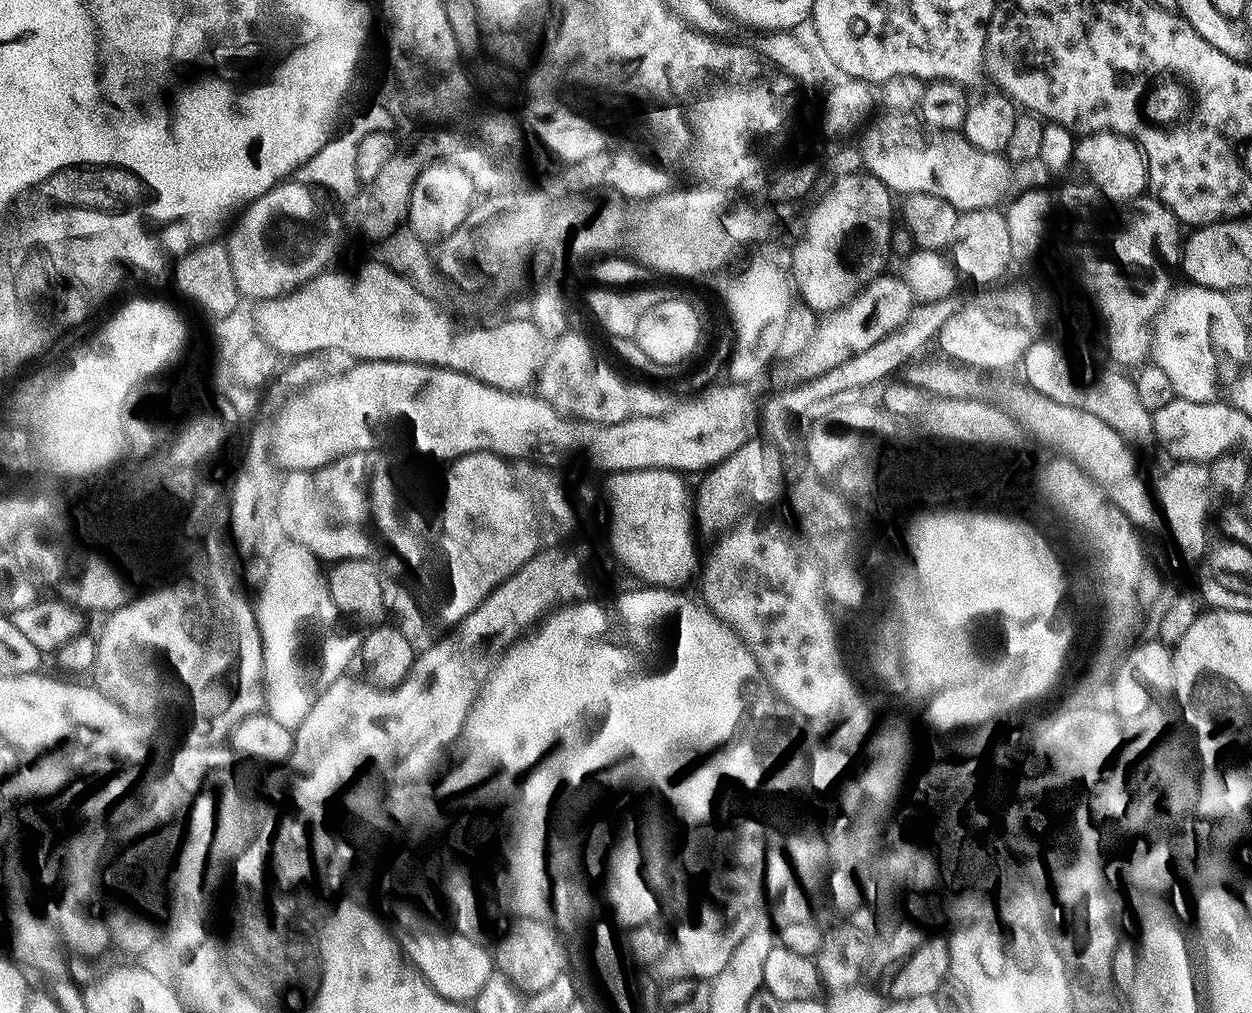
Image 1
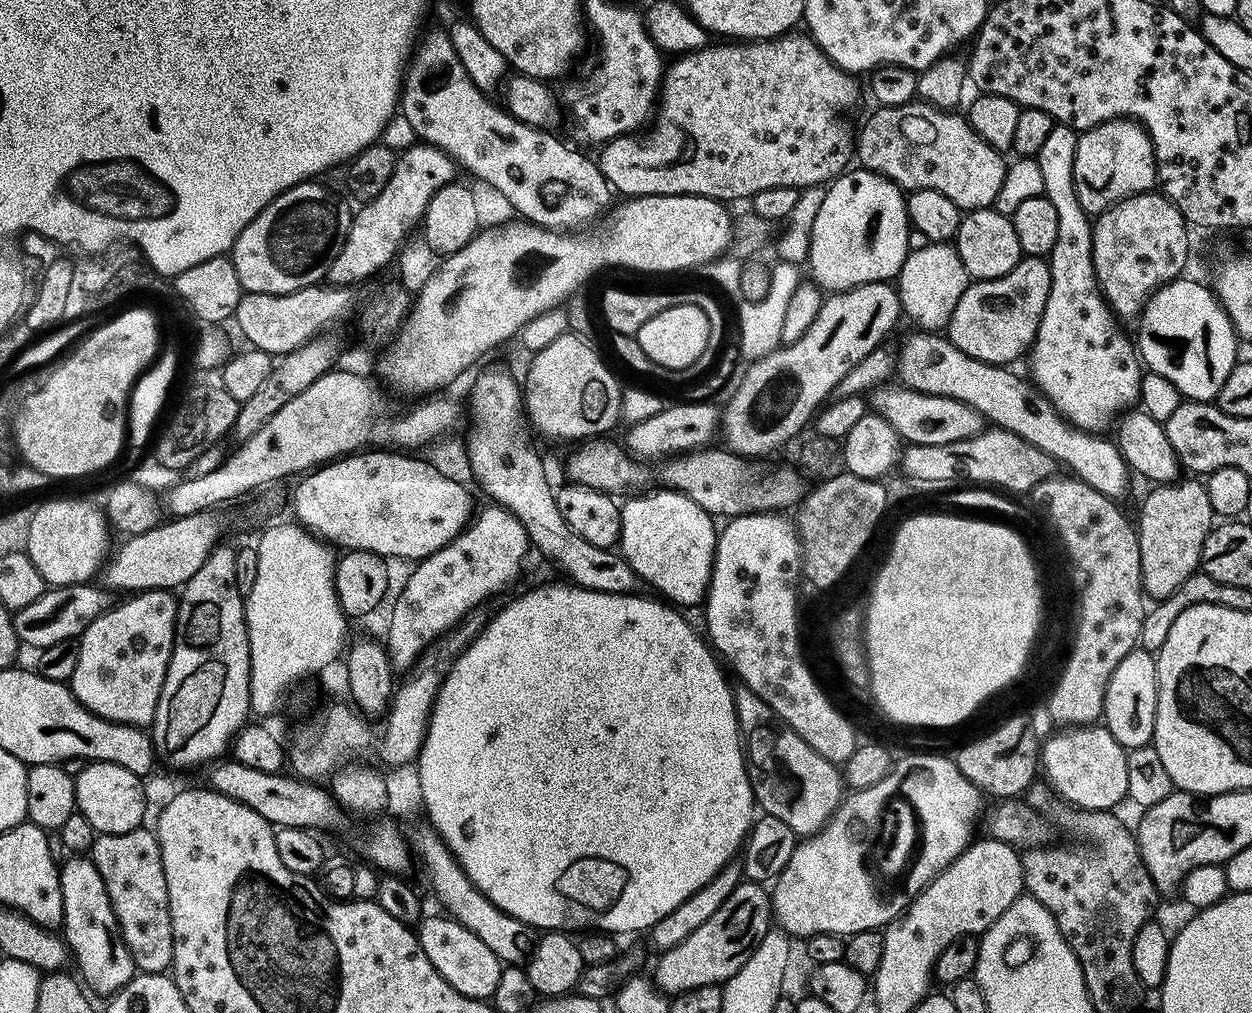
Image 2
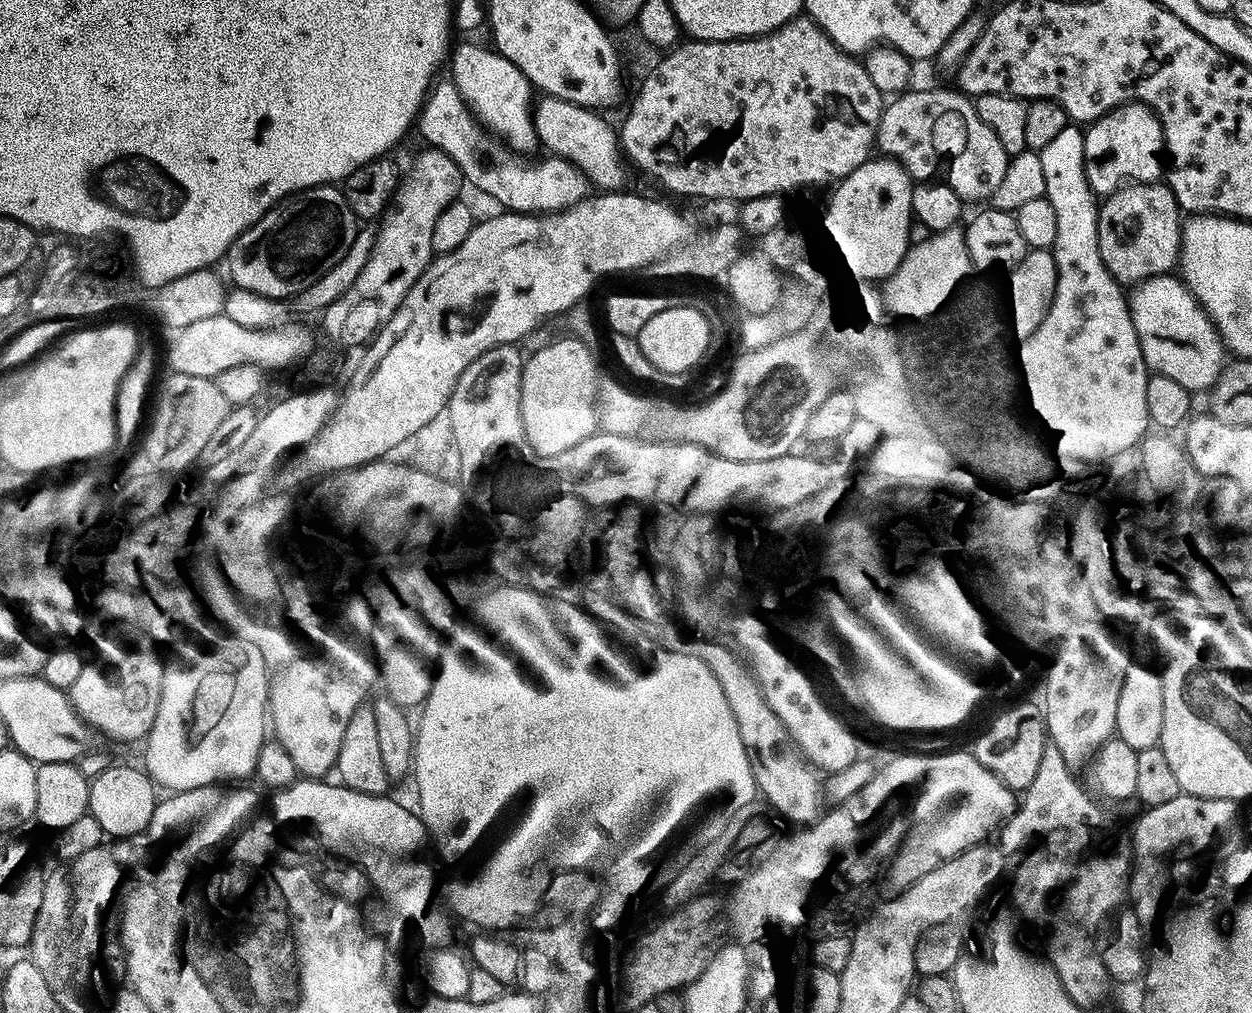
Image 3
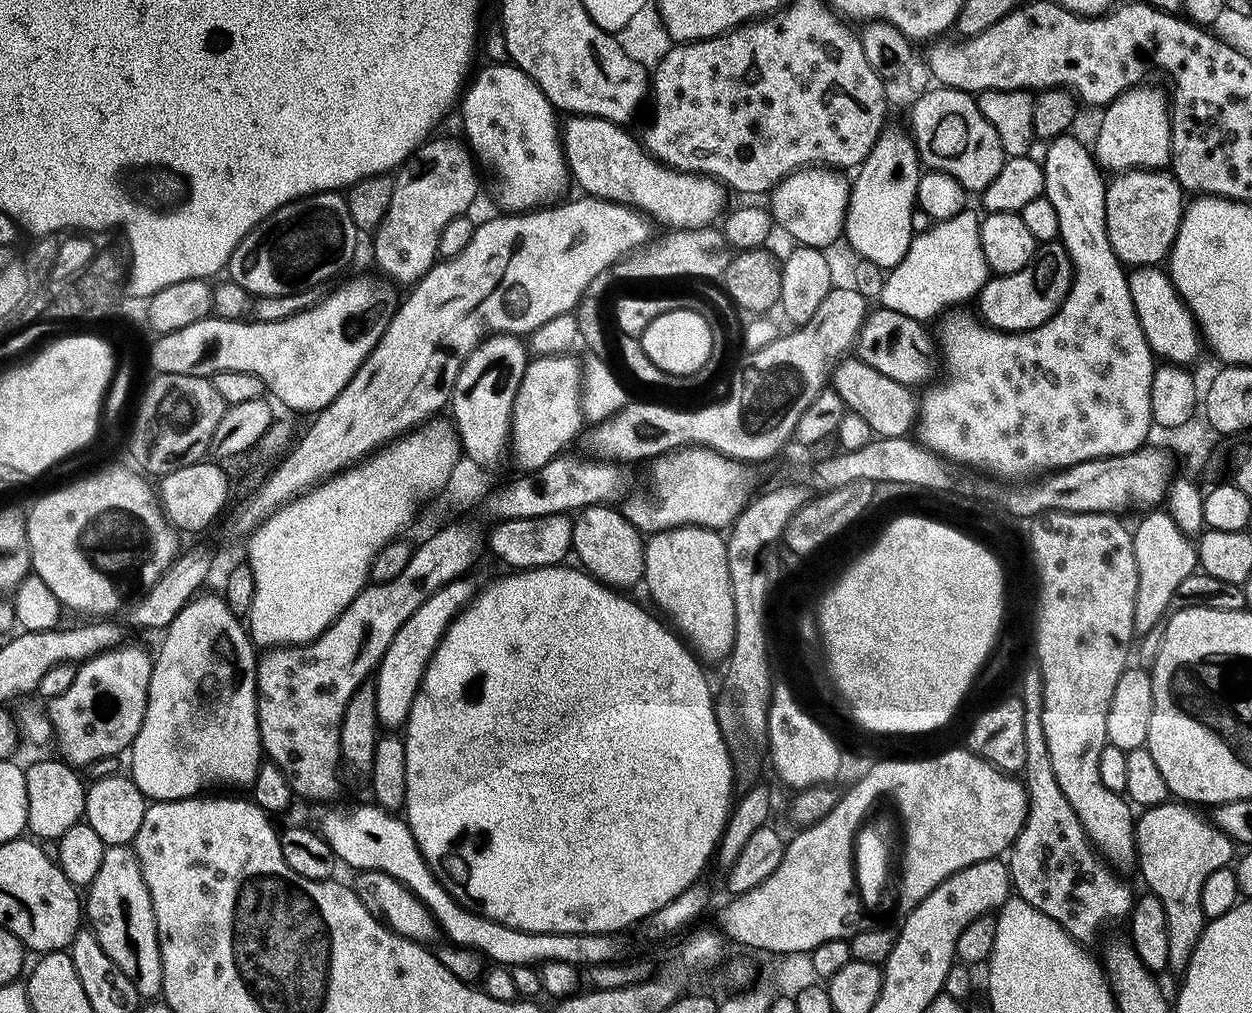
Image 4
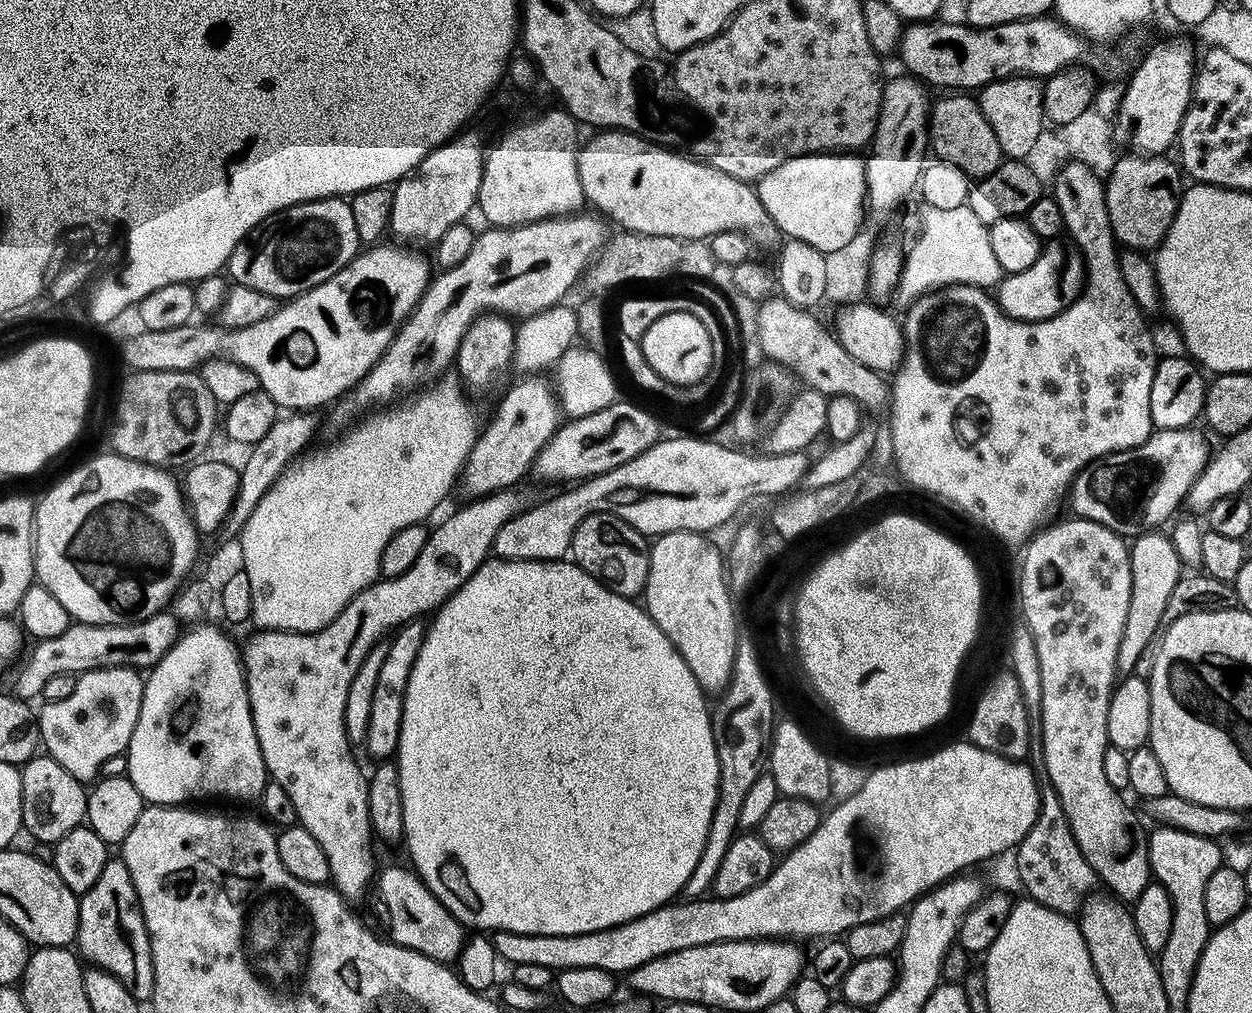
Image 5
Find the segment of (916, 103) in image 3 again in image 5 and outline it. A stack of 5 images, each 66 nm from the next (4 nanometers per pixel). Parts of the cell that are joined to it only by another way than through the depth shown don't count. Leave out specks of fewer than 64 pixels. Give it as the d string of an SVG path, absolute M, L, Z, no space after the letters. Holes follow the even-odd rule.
M944 94L940 101L931 105L928 114L928 142L935 159L945 160L958 170L962 170L969 178L988 176L1002 163L1002 153L998 146L998 138L994 138L994 130L990 130L990 122L982 114L979 103L968 94Z

